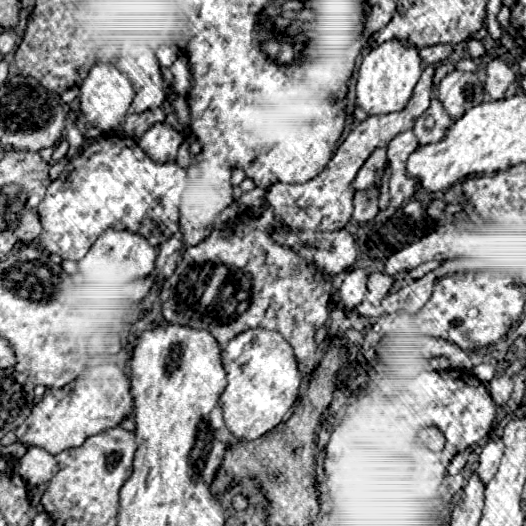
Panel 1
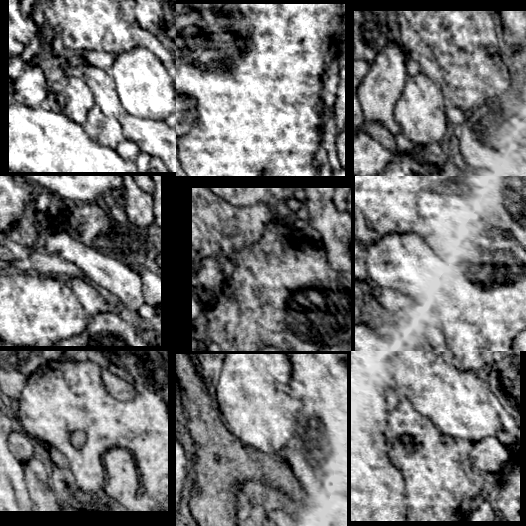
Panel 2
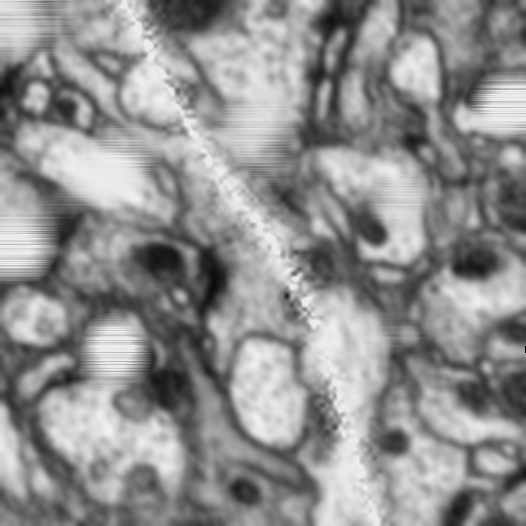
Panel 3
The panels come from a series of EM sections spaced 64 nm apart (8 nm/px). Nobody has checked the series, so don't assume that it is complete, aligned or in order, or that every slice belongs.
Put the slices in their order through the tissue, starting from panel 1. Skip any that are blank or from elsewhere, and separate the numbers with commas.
1, 2, 3

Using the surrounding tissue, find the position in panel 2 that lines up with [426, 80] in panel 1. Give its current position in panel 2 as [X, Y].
[104, 86]

